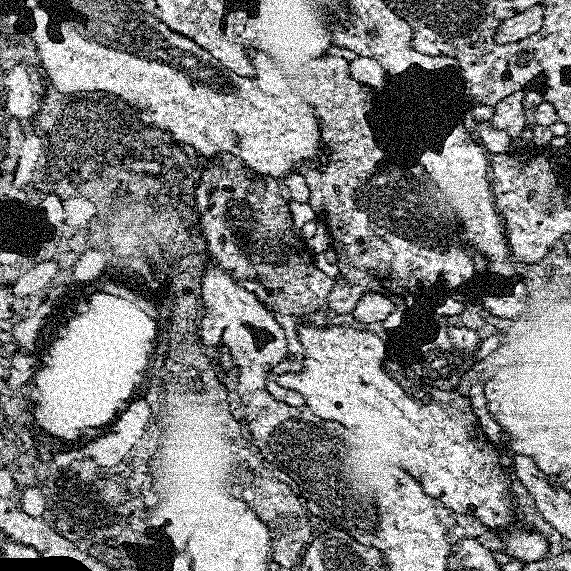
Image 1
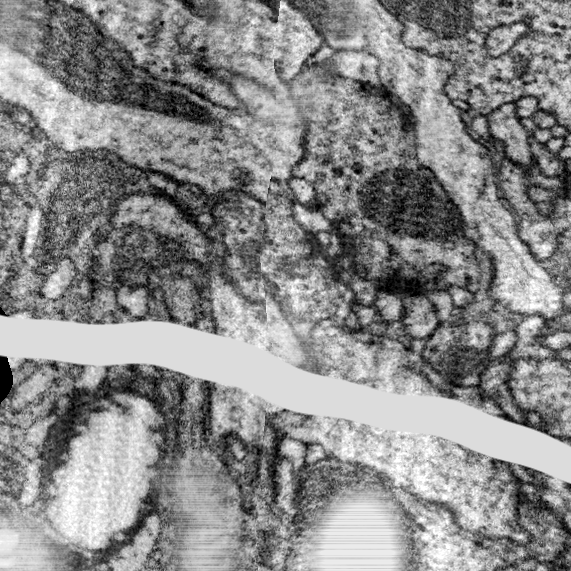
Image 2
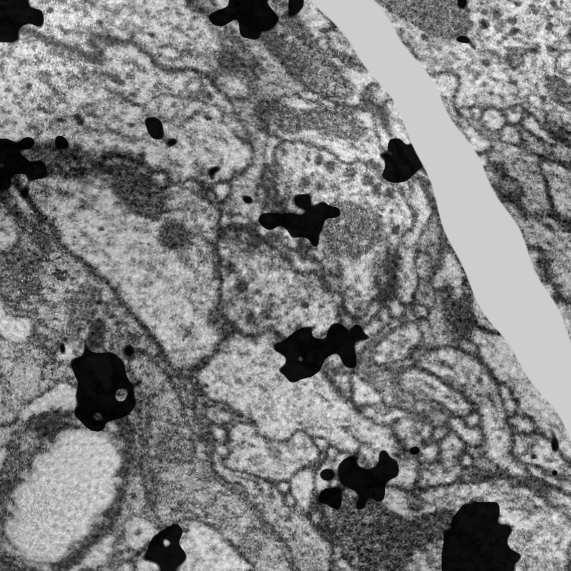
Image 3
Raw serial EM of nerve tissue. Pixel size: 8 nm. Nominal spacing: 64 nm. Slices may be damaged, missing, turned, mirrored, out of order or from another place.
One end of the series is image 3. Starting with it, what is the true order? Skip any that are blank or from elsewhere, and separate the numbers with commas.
3, 2, 1

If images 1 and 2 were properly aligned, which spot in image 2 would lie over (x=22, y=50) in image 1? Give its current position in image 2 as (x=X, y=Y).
(x=20, y=113)

